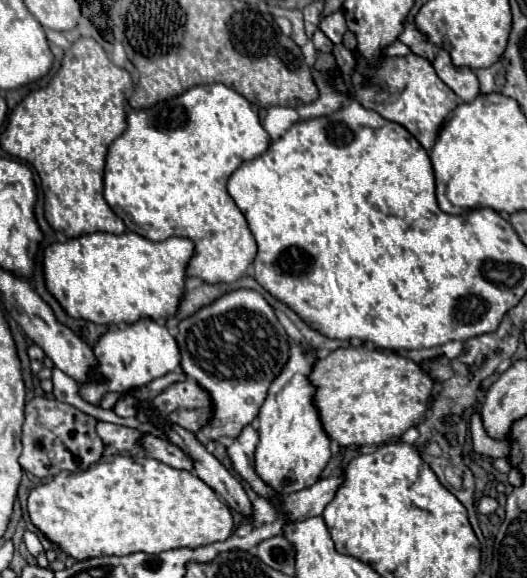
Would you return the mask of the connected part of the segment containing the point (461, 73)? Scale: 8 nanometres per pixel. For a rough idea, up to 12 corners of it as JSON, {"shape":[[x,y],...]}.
{"shape":[[439,49],[433,67],[453,93],[469,103],[479,81],[469,67],[455,67]]}

